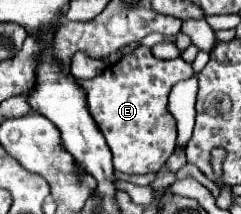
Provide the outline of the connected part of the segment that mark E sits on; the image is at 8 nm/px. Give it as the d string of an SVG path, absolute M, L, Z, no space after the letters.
M138 46L132 54L108 66L102 74L90 80L76 80L76 84L86 90L88 110L114 154L114 168L118 172L158 172L166 162L166 152L174 152L176 120L168 112L168 94L176 82L190 76L192 66L182 58L158 60L152 56L150 48Z

